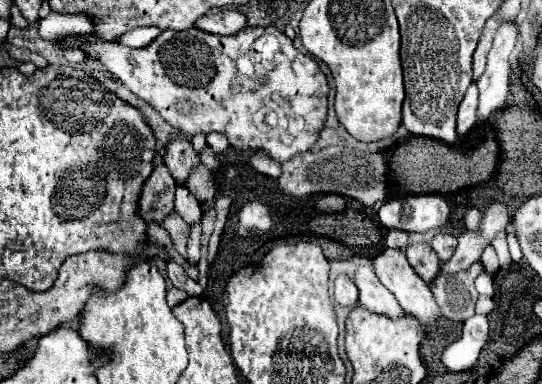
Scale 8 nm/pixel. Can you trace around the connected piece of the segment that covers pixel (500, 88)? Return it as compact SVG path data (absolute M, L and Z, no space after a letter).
M502 21L496 35L492 49L488 53L488 67L484 75L476 81L480 89L480 105L478 105L478 117L484 121L490 117L492 111L504 105L508 95L508 57L516 45L516 25L514 21Z

